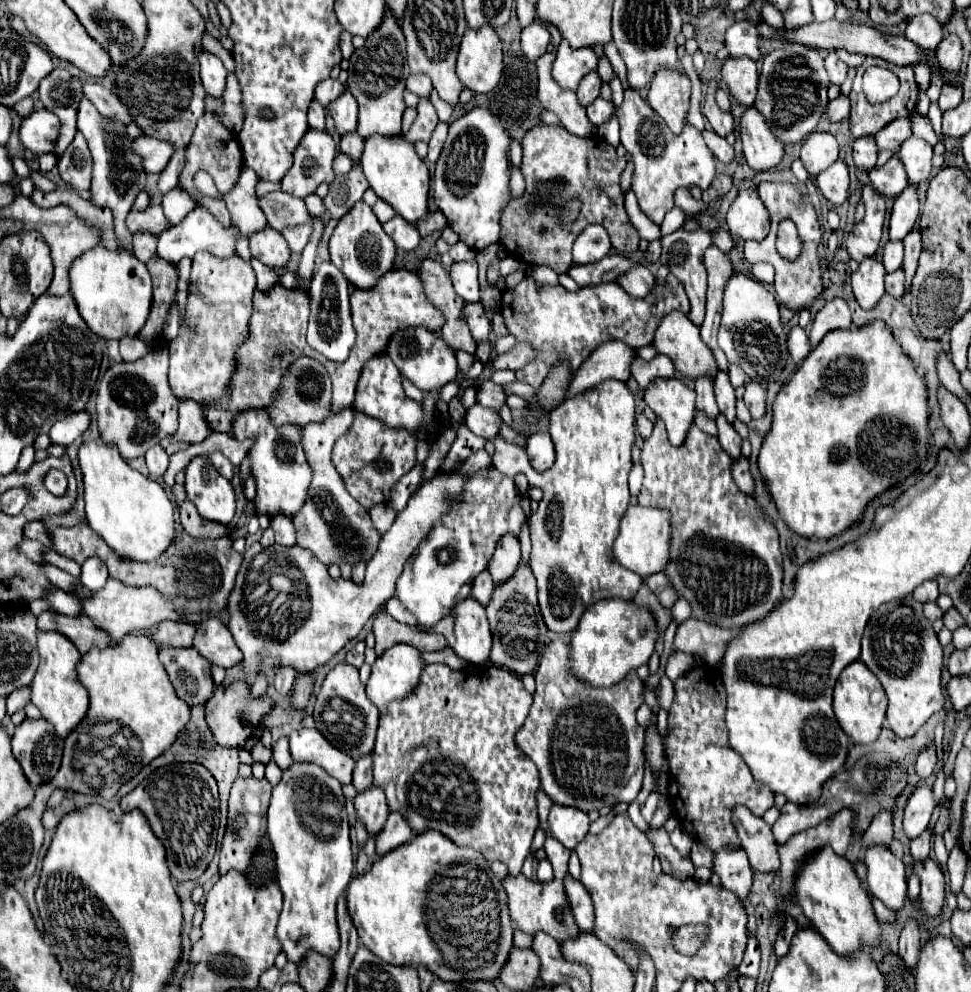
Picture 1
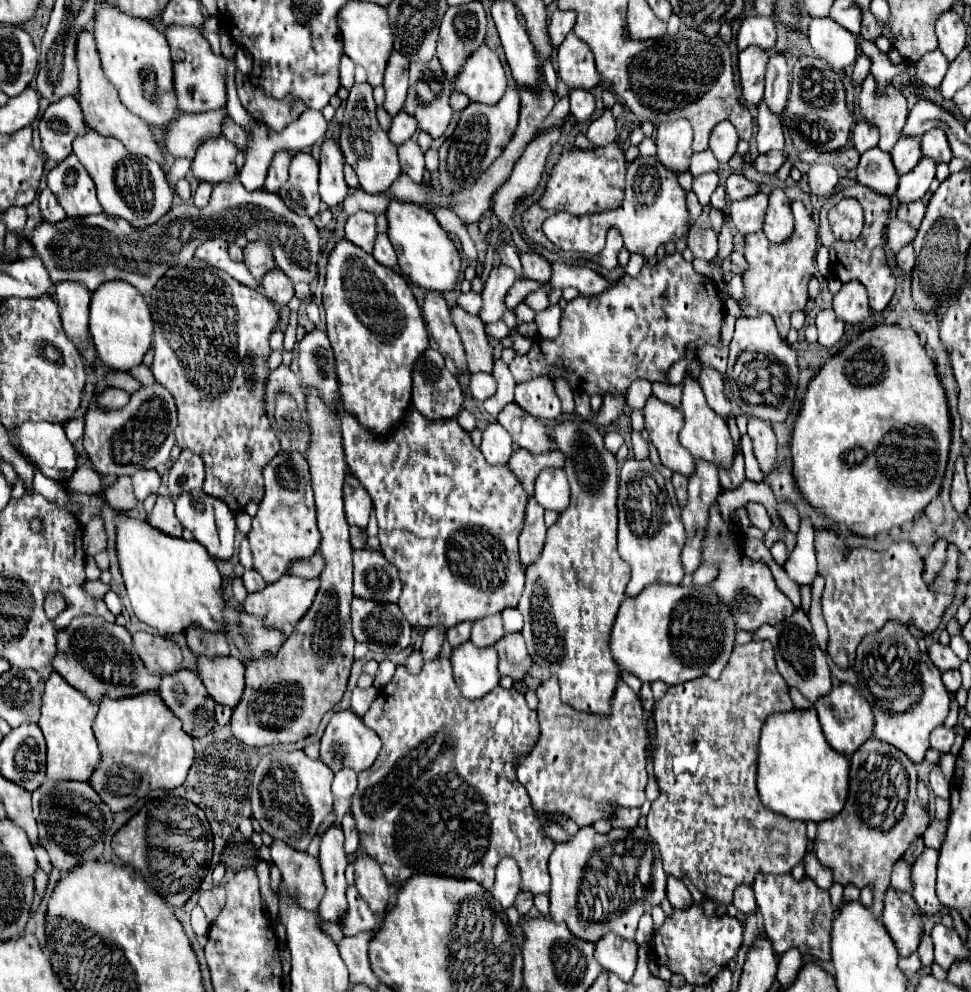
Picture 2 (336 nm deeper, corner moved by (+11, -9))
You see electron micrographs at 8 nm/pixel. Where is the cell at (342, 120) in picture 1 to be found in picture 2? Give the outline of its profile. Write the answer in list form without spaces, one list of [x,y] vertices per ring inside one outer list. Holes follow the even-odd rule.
[[[326,140],[322,146],[320,158],[320,198],[326,206],[338,206],[348,194],[348,186],[344,182],[344,156],[334,140]]]

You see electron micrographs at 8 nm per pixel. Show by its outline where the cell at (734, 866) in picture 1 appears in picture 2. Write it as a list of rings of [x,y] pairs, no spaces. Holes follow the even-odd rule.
[[[738,886],[734,894],[734,906],[744,912],[744,914],[754,914],[756,912],[756,898],[750,886]]]

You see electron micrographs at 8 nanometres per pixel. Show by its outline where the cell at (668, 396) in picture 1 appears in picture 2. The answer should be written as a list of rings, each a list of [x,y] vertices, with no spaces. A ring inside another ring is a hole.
[[[650,396],[644,406],[644,420],[646,420],[646,432],[650,434],[650,440],[654,448],[658,450],[660,462],[670,468],[672,472],[678,472],[682,476],[694,474],[694,458],[680,446],[678,434],[684,426],[682,412],[666,402],[660,402],[656,396]]]

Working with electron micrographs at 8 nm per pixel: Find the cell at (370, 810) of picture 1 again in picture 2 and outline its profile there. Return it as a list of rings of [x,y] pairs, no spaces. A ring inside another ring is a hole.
[[[358,854],[358,860],[354,862],[354,872],[358,894],[368,902],[370,910],[378,916],[378,920],[382,920],[388,908],[390,886],[380,870],[380,864],[372,862],[372,858],[368,858],[366,854]]]

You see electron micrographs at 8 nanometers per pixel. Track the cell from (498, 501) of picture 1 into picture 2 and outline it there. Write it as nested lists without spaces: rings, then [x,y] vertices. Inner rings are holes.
[[[410,408],[406,412],[406,418],[400,424],[400,428],[394,434],[388,434],[388,440],[376,438],[372,432],[362,430],[360,422],[356,418],[352,418],[350,414],[344,414],[344,418],[342,418],[342,436],[344,436],[342,444],[344,444],[348,472],[352,476],[356,476],[362,482],[362,486],[368,490],[368,494],[372,496],[374,512],[376,512],[378,526],[380,526],[378,538],[380,538],[382,554],[400,570],[400,578],[404,582],[404,590],[402,590],[398,606],[400,606],[404,618],[408,618],[408,622],[414,628],[428,628],[428,626],[452,628],[452,626],[456,626],[460,622],[476,622],[476,620],[482,620],[482,618],[486,618],[490,614],[500,614],[506,608],[516,608],[518,606],[520,594],[524,590],[524,572],[522,572],[520,558],[518,558],[518,536],[520,536],[520,532],[524,528],[528,496],[526,496],[522,484],[518,482],[518,478],[514,476],[514,472],[508,466],[488,466],[488,462],[484,462],[482,452],[472,444],[470,434],[466,430],[462,430],[456,420],[428,422],[414,408]]]

